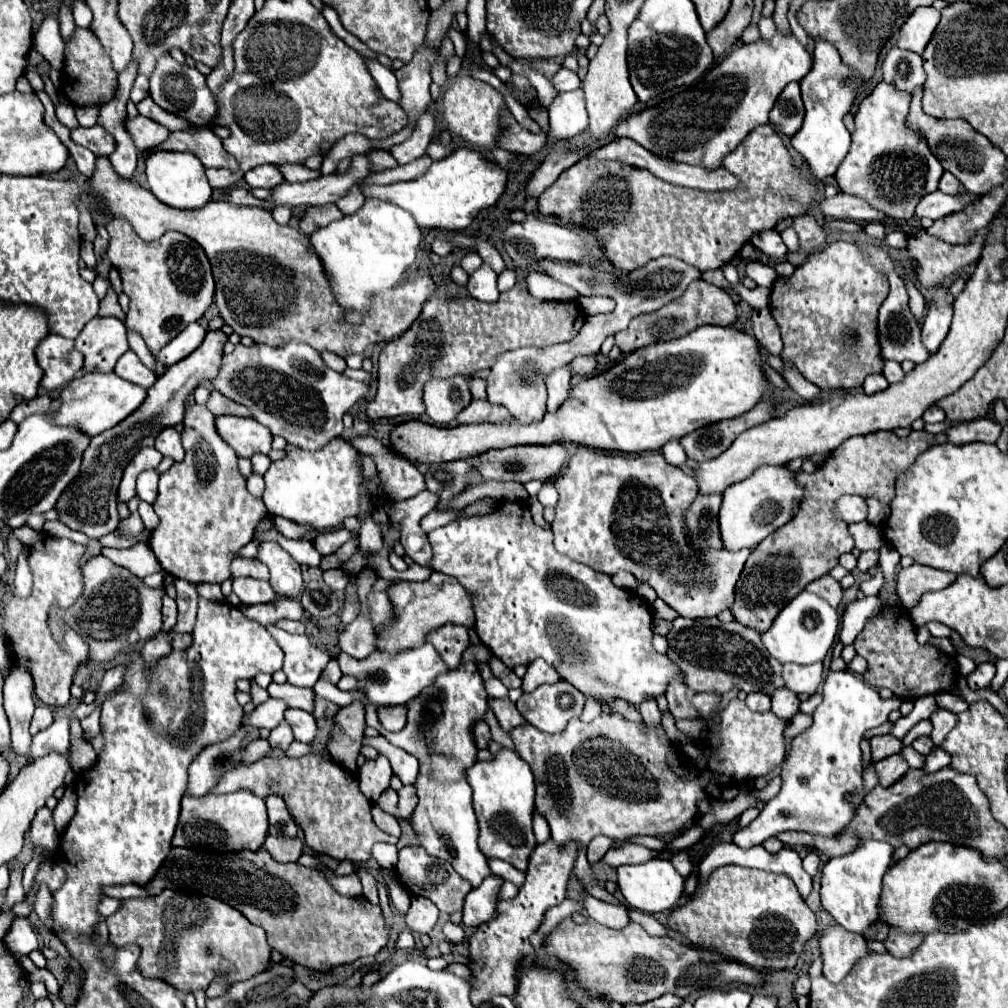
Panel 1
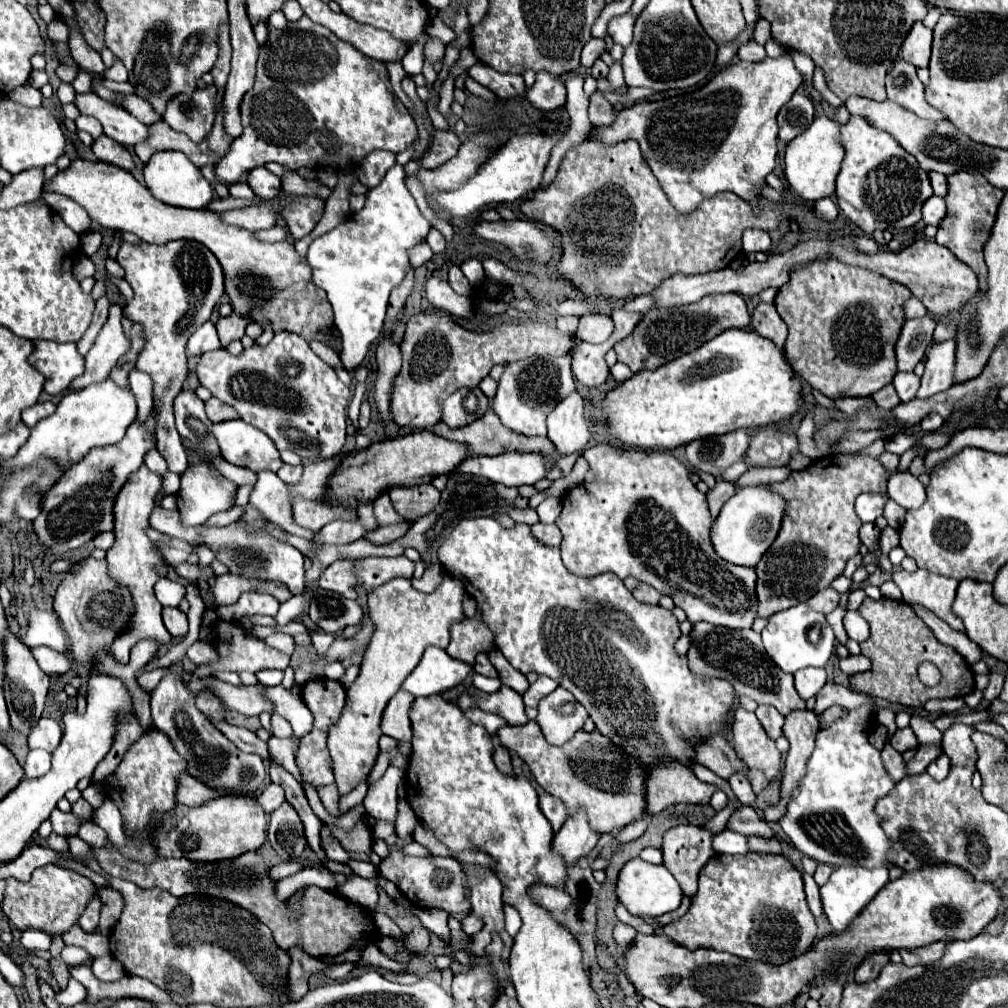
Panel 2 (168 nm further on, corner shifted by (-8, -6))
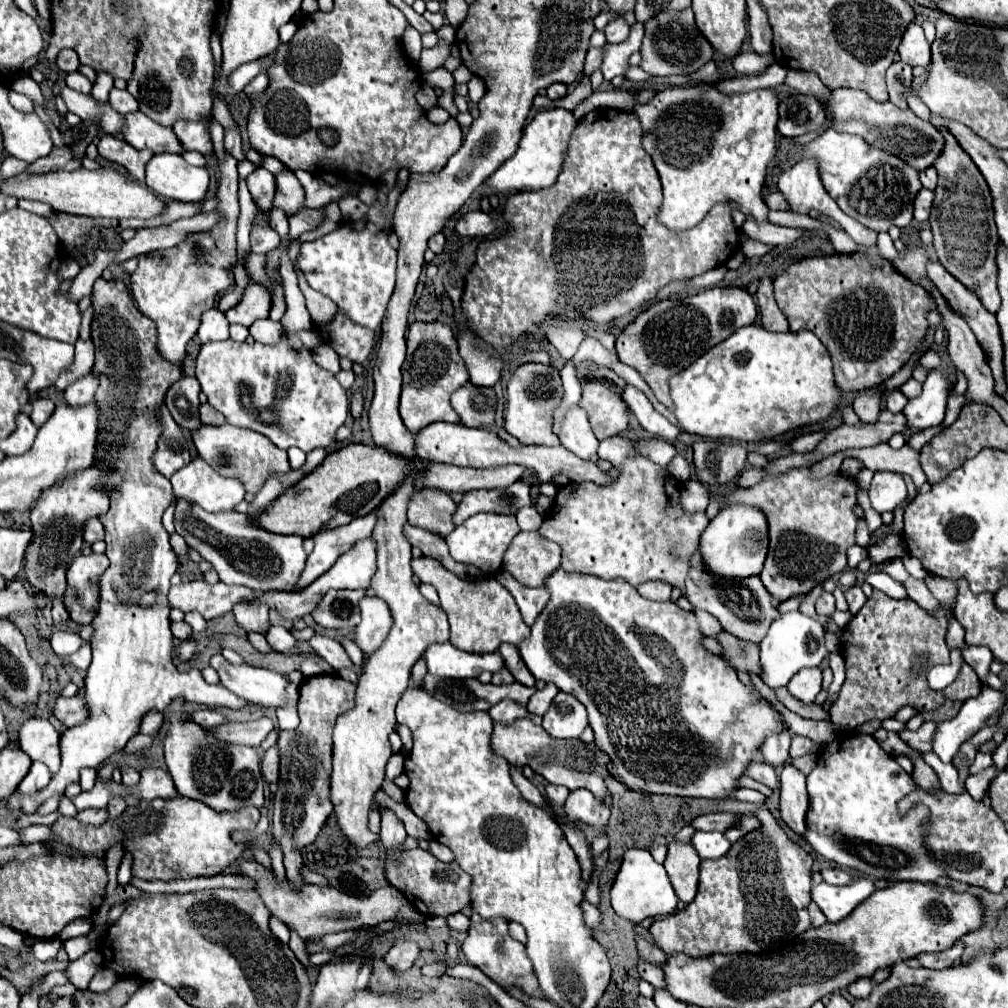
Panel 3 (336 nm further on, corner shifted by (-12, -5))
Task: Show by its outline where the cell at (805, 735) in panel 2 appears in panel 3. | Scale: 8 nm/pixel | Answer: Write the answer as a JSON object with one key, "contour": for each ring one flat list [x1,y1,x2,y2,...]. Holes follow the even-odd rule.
{"contour":[[792,764,780,774,780,814,790,830,798,836,804,836,806,830,806,812,808,812,808,792,806,776,796,770]]}

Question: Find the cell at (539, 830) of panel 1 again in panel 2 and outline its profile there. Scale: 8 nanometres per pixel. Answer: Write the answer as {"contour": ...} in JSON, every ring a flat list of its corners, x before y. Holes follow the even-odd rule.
{"contour":[[540,793,540,809,542,809,542,813,546,815,546,819,550,821,554,833,564,825,566,817,568,817,564,803,558,801,558,799,554,799,554,797,548,795,548,793]]}

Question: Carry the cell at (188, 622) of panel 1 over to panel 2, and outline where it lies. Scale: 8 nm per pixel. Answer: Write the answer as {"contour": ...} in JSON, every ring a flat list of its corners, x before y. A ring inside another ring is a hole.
{"contour":[[182,659,174,661,164,673,158,687,152,691,152,721,174,743,176,751,188,761,188,771,196,779,216,789,240,787,246,791,258,791,266,777,266,767,260,755,242,753,226,735,222,735,194,705,194,695,182,683]]}

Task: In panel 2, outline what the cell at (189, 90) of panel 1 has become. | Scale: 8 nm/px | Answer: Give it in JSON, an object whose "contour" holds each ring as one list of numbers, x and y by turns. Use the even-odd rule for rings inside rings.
{"contour":[[206,85,204,89,196,89,192,93,174,95,162,117,174,131,186,133,194,143,200,143,212,131,216,115,214,101,216,87]]}

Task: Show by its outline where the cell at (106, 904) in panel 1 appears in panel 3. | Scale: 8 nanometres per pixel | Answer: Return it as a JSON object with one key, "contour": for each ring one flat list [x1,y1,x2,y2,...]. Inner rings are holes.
{"contour":[[82,918,82,920,74,920,70,922,62,934,58,936,60,940,68,940,68,938,76,938,76,936,86,936,92,930,92,920,90,918]]}

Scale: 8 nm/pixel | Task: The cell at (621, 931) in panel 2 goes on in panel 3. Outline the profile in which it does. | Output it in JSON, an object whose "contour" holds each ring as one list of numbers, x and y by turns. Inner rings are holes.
{"contour":[[638,958,638,972,640,972,642,980,650,982,652,986,656,986,656,988,664,988,666,986,666,980,664,980,664,974,660,972,660,968,656,968,652,964,646,964,640,958]]}

